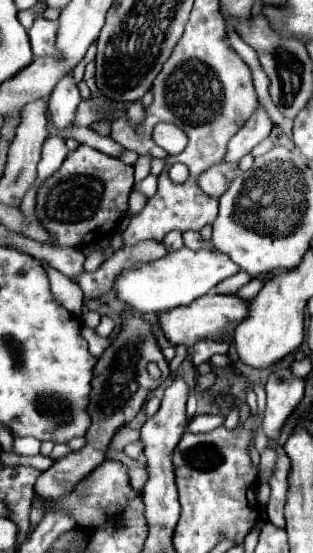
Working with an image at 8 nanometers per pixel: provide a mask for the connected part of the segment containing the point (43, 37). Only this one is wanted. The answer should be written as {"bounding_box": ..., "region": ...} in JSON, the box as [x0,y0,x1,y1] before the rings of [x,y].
{"bounding_box":[30,18,58,56],"region":[[[38,18],[34,26],[30,28],[30,44],[34,56],[56,56],[56,32],[58,32],[58,20],[46,20]]]}

